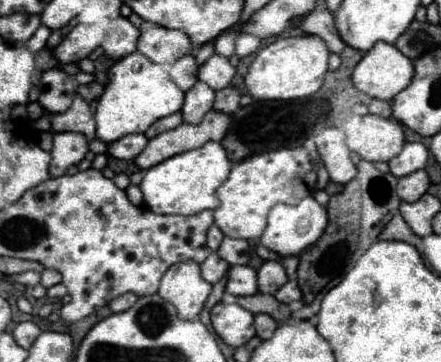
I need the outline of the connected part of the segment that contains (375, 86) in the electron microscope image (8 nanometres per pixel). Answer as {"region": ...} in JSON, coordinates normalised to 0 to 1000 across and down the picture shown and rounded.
{"region":[[[855,116],[800,193],[800,232],[859,276],[891,276],[937,221],[937,171],[878,116]]]}

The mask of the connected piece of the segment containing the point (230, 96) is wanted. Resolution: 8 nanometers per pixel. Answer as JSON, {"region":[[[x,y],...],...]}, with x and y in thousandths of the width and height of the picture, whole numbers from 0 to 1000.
{"region":[[[515,238],[506,249],[492,254],[492,271],[488,271],[488,304],[497,309],[533,309],[542,298],[542,276],[546,276],[546,254],[533,243],[533,238]]]}

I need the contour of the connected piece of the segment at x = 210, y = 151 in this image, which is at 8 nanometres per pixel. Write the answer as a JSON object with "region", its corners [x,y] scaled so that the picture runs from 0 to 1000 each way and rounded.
{"region":[[[469,392],[465,403],[429,420],[397,425],[347,464],[329,470],[329,486],[315,508],[324,530],[329,569],[351,591],[415,591],[433,597],[460,580],[488,580],[497,552],[488,547],[488,525],[515,497],[524,475],[524,442],[497,392]]]}

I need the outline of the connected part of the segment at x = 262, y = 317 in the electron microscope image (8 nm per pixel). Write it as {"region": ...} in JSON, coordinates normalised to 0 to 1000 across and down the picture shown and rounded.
{"region":[[[583,867],[578,873],[578,912],[583,912],[583,928],[592,939],[615,934],[619,917],[624,917],[624,906],[628,906],[628,890],[610,867]]]}

